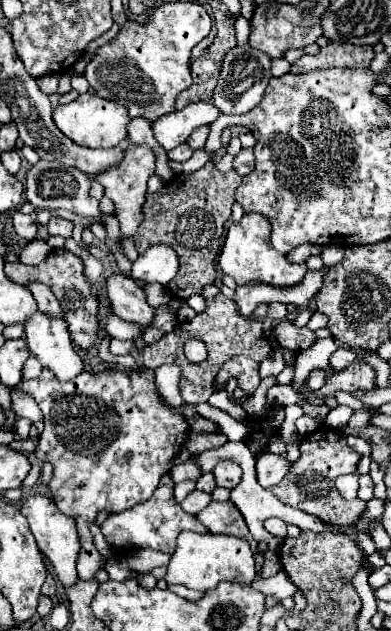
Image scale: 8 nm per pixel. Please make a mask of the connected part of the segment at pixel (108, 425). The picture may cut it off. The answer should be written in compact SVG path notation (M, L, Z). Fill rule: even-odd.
M44 367L38 379L26 381L20 389L36 399L44 415L44 431L40 435L40 445L34 457L54 465L54 477L50 479L48 489L54 497L54 503L58 505L58 511L76 521L76 531L80 535L80 553L76 561L78 575L94 577L96 571L102 569L102 555L92 543L92 533L88 529L90 523L102 509L108 513L120 513L148 501L162 473L170 471L172 459L182 449L182 443L188 435L188 425L184 417L176 409L168 407L158 395L152 369L144 369L140 373L110 369L98 375L82 371L72 381L58 381L54 373Z

